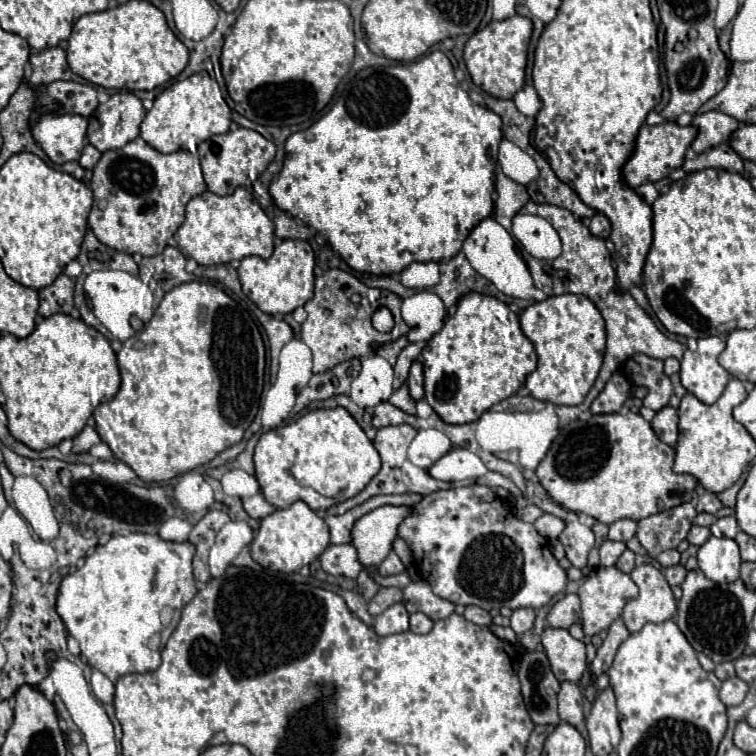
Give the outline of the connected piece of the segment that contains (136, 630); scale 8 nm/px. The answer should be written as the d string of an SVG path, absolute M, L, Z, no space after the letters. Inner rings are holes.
M142 532L117 534L106 545L98 545L76 573L64 577L56 609L68 633L78 639L82 657L94 669L102 671L110 681L128 673L156 669L160 649L152 651L148 647L152 635L148 621L166 603L172 609L182 609L192 601L198 591L192 575L192 557L194 545L188 541L162 541L157 534Z

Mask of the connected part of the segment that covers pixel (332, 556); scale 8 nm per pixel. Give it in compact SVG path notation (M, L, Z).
M328 545L328 549L320 555L320 563L326 573L350 579L356 579L362 571L360 561L356 559L356 549L352 545Z

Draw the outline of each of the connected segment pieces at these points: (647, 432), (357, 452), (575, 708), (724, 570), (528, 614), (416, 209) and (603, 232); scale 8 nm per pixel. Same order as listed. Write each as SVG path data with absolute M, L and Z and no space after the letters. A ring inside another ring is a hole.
M632 411L610 415L584 413L554 439L536 475L546 493L564 509L586 513L600 523L618 519L640 521L692 499L698 481L672 471L674 449L662 443L650 423Z
M344 407L312 409L298 421L264 433L254 449L254 467L260 491L268 503L272 503L278 509L284 509L296 501L304 501L310 509L316 511L328 509L344 499L358 495L368 485L368 481L380 471L380 455L362 431L362 427Z
M562 683L560 695L558 695L558 713L560 719L578 727L584 721L584 713L582 713L582 689L576 683Z
M710 537L696 555L698 567L714 583L732 583L740 577L740 549L734 539Z
M516 609L516 611L512 613L512 617L510 617L514 633L516 633L516 635L522 635L522 633L530 631L532 625L534 625L534 619L536 619L534 609Z
M432 51L412 63L362 69L320 121L286 139L284 167L268 191L282 211L326 233L350 269L394 275L414 261L452 259L472 227L492 215L490 193L500 141L500 117L472 103L456 81L448 57Z
M596 213L592 217L590 231L592 231L592 235L596 235L600 239L608 239L610 237L610 221L608 221L608 217L602 215L602 213Z

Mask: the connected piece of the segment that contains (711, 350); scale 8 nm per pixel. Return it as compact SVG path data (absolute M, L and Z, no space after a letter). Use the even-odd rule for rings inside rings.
M702 337L698 339L698 349L688 349L680 361L682 387L706 405L712 405L730 381L728 371L718 363L718 355L724 347L720 337Z

